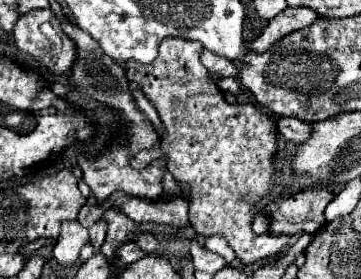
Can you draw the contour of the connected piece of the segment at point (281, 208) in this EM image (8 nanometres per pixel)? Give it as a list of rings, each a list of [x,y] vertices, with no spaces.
[[[309,187],[305,191],[297,191],[285,201],[271,201],[267,205],[271,217],[269,233],[295,235],[301,229],[309,229],[309,233],[315,233],[325,223],[323,211],[331,199],[333,191]]]

